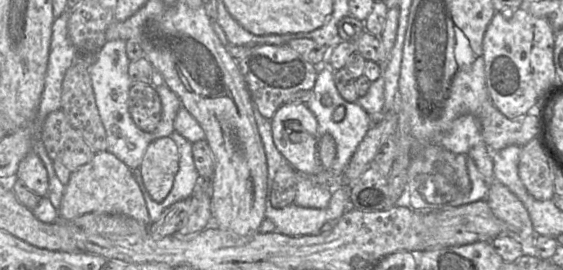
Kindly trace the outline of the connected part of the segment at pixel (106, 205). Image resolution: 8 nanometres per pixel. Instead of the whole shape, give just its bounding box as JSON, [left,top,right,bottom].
[58,151,151,226]

